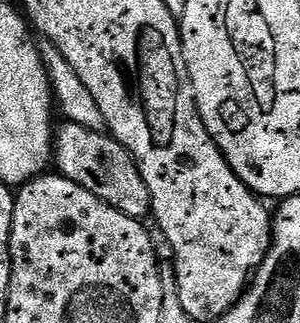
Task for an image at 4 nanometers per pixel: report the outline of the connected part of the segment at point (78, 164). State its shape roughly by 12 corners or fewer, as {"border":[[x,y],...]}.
{"border":[[55,132],[56,171],[144,221],[151,190],[105,132]]}

